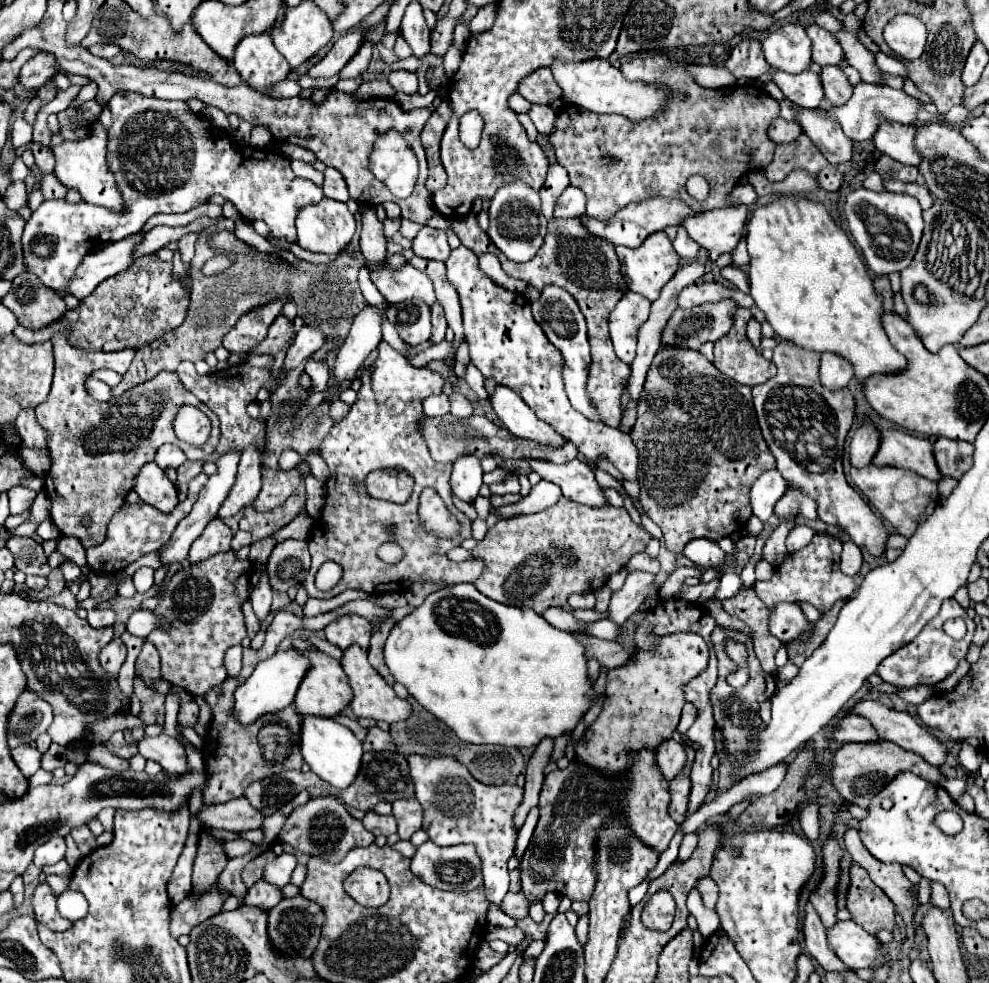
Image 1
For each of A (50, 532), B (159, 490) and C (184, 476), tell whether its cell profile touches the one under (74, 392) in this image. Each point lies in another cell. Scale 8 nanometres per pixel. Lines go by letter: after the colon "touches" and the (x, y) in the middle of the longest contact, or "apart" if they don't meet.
A: touches (55, 525)
B: touches (138, 473)
C: touches (196, 459)

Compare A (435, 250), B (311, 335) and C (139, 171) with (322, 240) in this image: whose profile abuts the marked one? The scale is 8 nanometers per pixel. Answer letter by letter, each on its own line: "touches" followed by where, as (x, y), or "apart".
A: apart
B: apart
C: touches (297, 215)

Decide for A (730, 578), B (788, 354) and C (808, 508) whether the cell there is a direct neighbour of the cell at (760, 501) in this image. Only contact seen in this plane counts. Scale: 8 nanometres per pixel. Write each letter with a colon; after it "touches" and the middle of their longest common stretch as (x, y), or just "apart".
A: apart
B: touches (782, 476)
C: touches (780, 498)

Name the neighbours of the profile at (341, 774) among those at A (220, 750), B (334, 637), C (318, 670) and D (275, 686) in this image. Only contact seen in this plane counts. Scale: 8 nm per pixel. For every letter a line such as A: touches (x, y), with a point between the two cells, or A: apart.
A: touches (300, 740)
B: apart
C: touches (319, 716)
D: apart

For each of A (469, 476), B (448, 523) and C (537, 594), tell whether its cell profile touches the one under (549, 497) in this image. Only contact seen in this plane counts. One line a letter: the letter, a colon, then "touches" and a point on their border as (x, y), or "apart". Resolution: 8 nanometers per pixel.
A: apart
B: apart
C: touches (534, 512)

